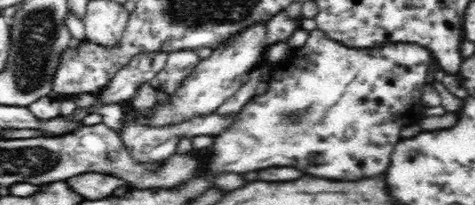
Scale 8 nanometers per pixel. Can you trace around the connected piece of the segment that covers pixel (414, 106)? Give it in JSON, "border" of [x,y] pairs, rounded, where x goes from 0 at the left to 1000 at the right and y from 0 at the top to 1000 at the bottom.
{"border":[[[665,137],[651,156],[640,224],[615,244],[602,288],[573,317],[560,449],[552,463],[535,463],[520,493],[467,659],[453,663],[451,707],[442,712],[442,751],[427,766],[429,795],[442,805],[442,863],[459,863],[467,844],[522,844],[522,834],[543,834],[560,815],[623,815],[636,844],[648,844],[661,863],[707,873],[707,883],[745,883],[758,863],[787,863],[787,854],[800,859],[811,844],[821,805],[825,732],[844,683],[842,634],[859,610],[878,605],[891,576],[886,532],[893,522],[888,473],[899,415],[897,366],[901,332],[918,317],[916,293],[897,234],[880,215],[813,215],[787,239],[745,239],[697,195],[686,171],[686,156]]]}

